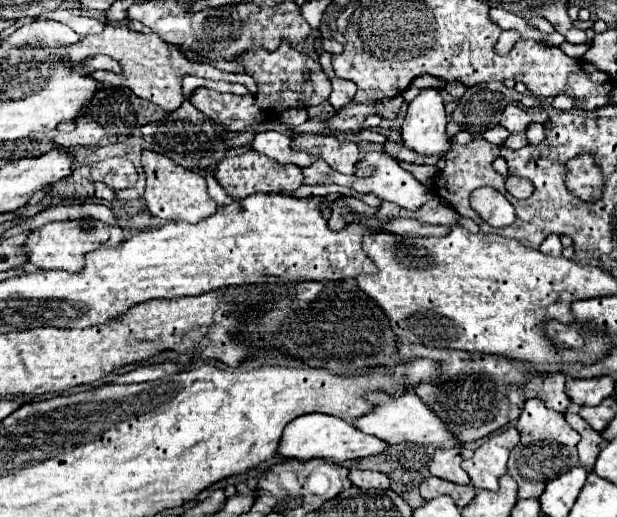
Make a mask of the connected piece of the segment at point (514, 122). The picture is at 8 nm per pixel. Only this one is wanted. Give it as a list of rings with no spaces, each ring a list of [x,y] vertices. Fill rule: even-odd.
[[[509,104],[509,106],[503,110],[501,120],[499,120],[499,124],[501,124],[503,128],[507,128],[509,132],[525,132],[525,128],[527,128],[531,122],[533,122],[533,120],[529,118],[529,114],[527,114],[523,108],[515,106],[515,104]]]

